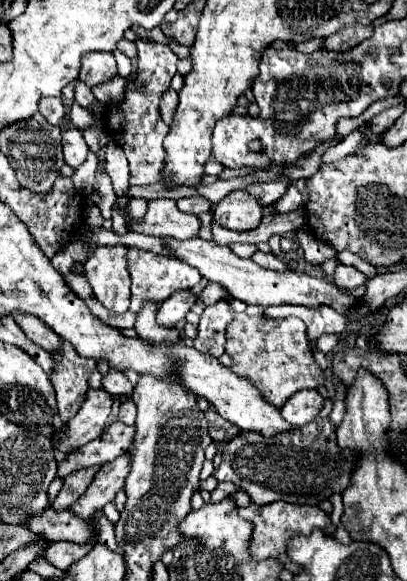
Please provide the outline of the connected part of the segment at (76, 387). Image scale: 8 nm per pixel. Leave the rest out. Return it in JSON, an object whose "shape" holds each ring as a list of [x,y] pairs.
{"shape":[[[61,341],[61,347],[51,355],[53,357],[53,373],[51,383],[57,393],[57,407],[63,423],[77,415],[81,403],[85,401],[85,393],[89,391],[87,379],[95,369],[97,361],[77,355],[75,347],[69,341]]]}

